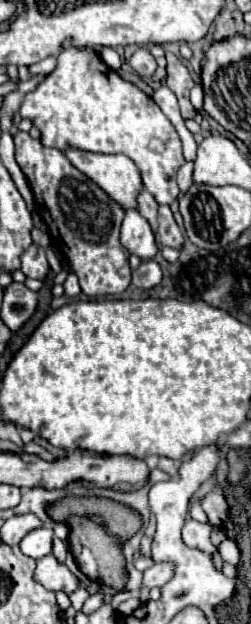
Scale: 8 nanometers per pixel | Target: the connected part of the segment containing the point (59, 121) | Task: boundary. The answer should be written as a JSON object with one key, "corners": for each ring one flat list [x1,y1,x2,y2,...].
{"corners":[[72,46,58,54,56,68,36,86,34,92,28,92,22,106,20,116,28,118,40,130,40,142,48,148,58,148,60,152,68,148,100,152,100,154,116,154,122,152,136,162,142,170,146,190,156,198,158,204,172,204,178,198,176,172,186,162,182,156,182,142,178,132,166,114,158,108,158,104,144,94,136,84,122,80,112,68,108,68,100,54,90,46]]}

